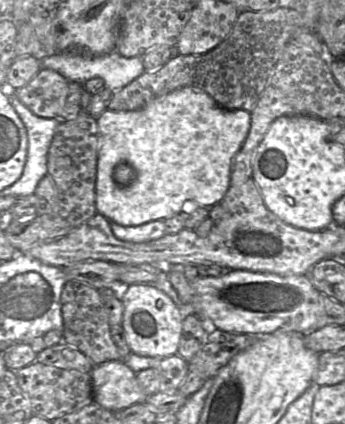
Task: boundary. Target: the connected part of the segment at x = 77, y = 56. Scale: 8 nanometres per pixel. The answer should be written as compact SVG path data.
M76 49L71 52L61 52L47 56L41 60L42 67L61 74L69 82L84 85L92 78L101 78L105 87L113 93L122 89L145 72L142 56L126 58L117 50L104 55L91 55L85 50Z

